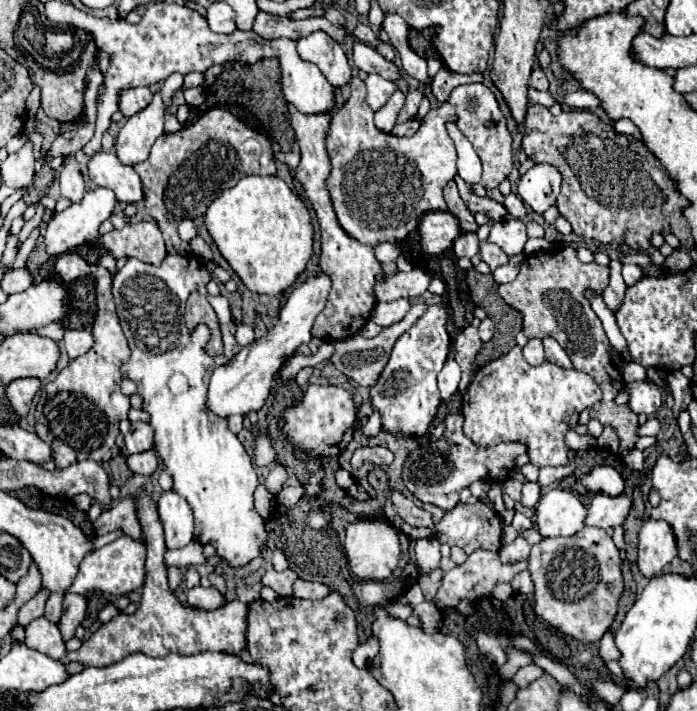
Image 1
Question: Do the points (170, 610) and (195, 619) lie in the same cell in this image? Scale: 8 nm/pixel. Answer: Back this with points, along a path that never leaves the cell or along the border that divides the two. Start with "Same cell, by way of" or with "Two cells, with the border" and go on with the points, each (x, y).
Same cell, by way of (183, 614)

